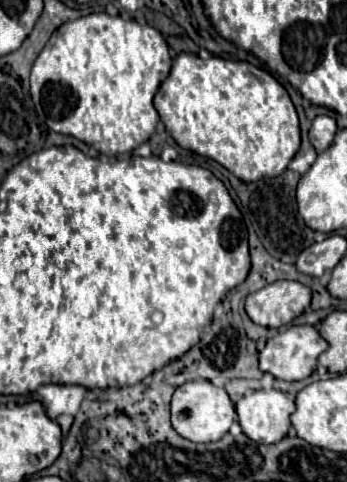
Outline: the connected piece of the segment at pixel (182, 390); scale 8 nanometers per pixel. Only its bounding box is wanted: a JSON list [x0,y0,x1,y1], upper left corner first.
[171,380,235,442]

